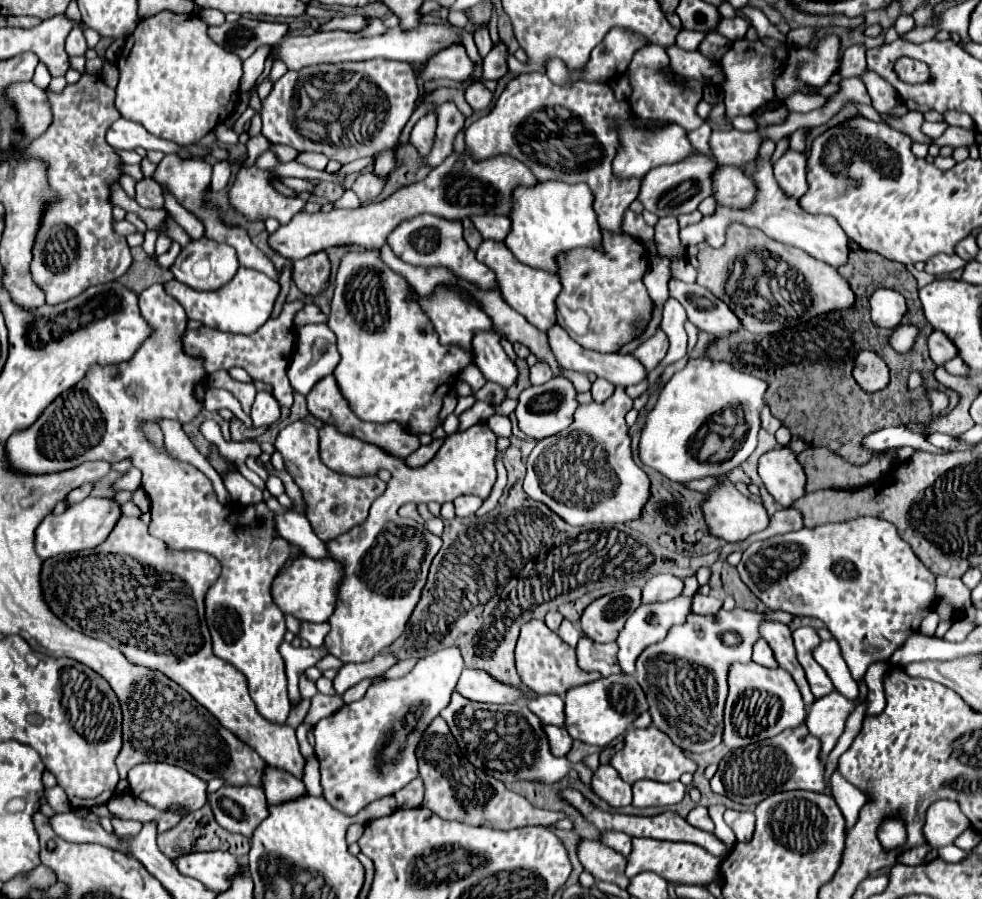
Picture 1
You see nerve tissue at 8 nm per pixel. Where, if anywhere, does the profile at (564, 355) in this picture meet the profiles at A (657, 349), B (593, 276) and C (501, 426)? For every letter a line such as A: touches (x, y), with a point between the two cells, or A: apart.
A: touches (640, 361)
B: touches (589, 348)
C: apart

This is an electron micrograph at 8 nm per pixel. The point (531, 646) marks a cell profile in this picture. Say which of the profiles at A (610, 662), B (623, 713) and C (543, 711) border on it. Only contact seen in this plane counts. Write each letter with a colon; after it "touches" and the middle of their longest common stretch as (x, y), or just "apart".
A: touches (582, 668)
B: touches (581, 684)
C: touches (549, 692)

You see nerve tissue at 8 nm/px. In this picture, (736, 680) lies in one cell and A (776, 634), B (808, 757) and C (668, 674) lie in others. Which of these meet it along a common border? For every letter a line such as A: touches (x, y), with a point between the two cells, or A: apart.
A: touches (795, 684)
B: touches (768, 738)
C: touches (727, 695)

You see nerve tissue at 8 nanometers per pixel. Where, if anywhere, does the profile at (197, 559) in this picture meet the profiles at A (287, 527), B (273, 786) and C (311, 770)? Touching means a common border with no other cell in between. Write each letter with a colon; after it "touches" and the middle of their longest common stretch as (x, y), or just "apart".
A: apart
B: touches (284, 770)
C: touches (303, 768)

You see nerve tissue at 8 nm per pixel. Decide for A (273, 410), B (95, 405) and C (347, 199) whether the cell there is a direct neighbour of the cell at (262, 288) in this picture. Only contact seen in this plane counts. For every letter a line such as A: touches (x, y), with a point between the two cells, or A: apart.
A: apart
B: touches (175, 300)
C: apart

